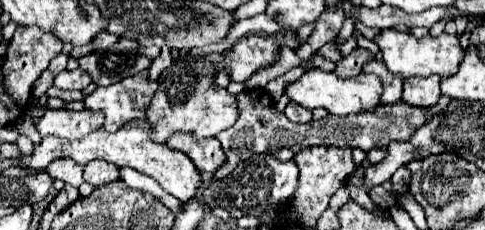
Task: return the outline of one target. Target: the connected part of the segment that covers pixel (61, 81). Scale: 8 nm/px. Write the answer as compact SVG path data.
M76 68L76 70L64 70L56 76L54 80L54 86L62 88L62 90L84 90L88 84L92 82L92 78L88 76L88 72L84 72L82 68Z

